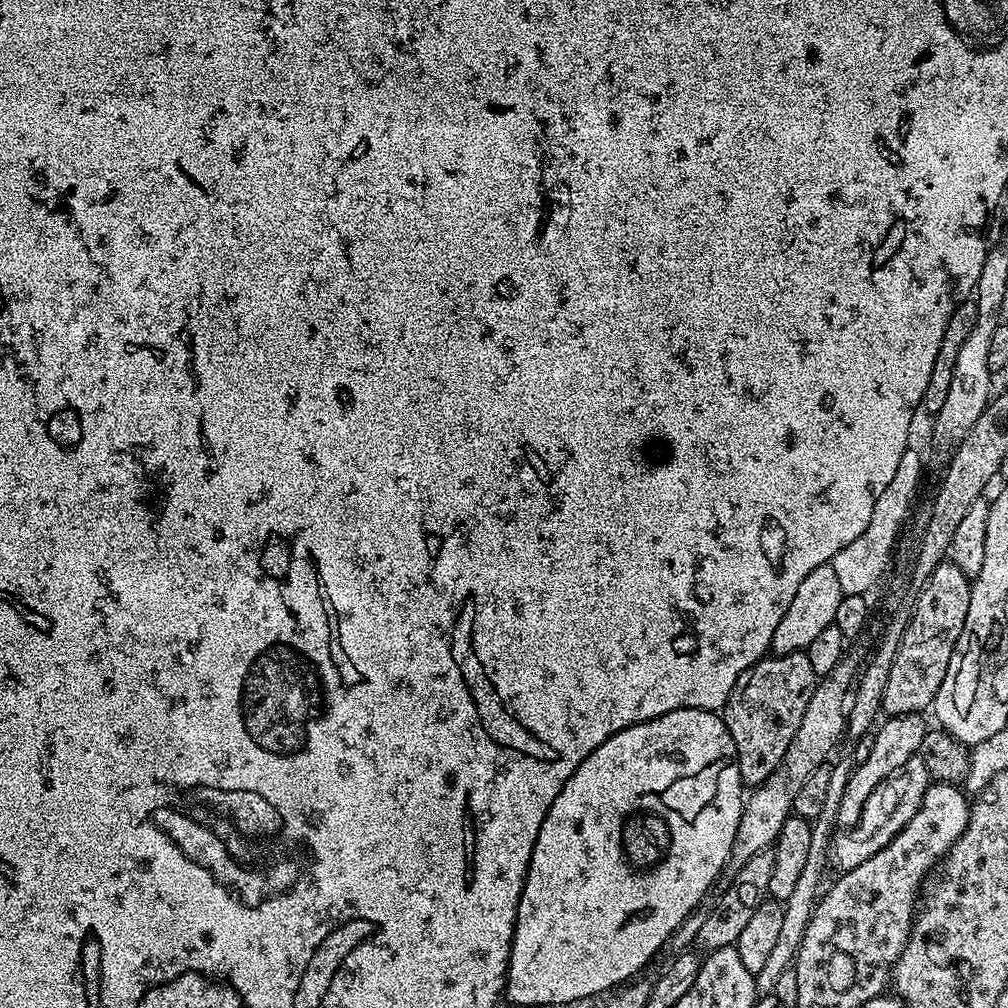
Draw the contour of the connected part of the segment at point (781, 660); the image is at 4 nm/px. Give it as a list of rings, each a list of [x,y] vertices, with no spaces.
[[[807,651],[791,652],[785,656],[769,654],[744,671],[743,679],[724,704],[722,715],[725,726],[730,730],[730,738],[734,738],[736,765],[745,785],[766,782],[766,778],[770,778],[770,774],[774,774],[776,767],[784,761],[790,742],[794,742],[794,734],[798,734],[802,726],[802,714],[806,714],[806,705],[810,703],[817,683],[818,678],[814,674],[814,666],[810,666]]]

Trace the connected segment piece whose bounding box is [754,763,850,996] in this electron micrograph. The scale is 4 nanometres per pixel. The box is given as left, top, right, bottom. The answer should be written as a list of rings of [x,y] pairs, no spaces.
[[[835,764],[831,765],[830,786],[832,790],[826,794],[826,806],[822,814],[818,814],[812,824],[812,837],[810,838],[810,855],[806,857],[806,867],[802,870],[802,878],[798,878],[798,883],[794,885],[794,890],[790,893],[790,898],[782,901],[784,917],[782,918],[782,931],[778,933],[778,943],[774,945],[774,950],[770,954],[770,959],[762,970],[758,970],[754,975],[756,977],[756,990],[760,996],[770,996],[775,993],[778,978],[789,971],[790,965],[796,959],[796,945],[802,942],[806,934],[806,926],[812,917],[812,911],[815,910],[818,903],[818,895],[821,893],[820,878],[824,870],[829,869],[828,845],[832,842],[834,835],[834,825],[836,824],[836,811],[838,802],[842,802],[842,794],[846,790],[846,782],[850,771],[849,765]]]

